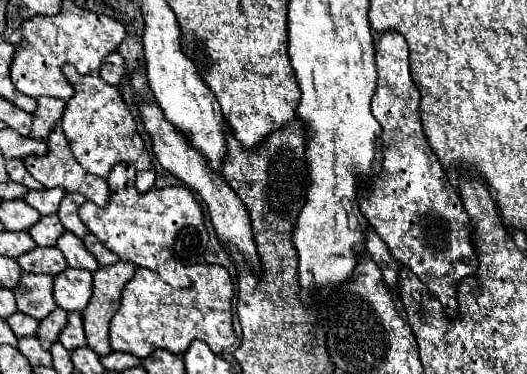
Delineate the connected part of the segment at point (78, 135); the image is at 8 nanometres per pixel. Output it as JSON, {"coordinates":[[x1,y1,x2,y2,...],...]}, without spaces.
{"coordinates":[[62,65,62,73,74,87,74,95,66,101,62,115,62,129,70,143,76,161,92,175,106,177,116,163,130,163,136,167,136,189,140,193,154,185,154,165,144,147,142,137,136,131,136,121,126,107,116,87,102,81,98,75,80,75,72,65]]}

